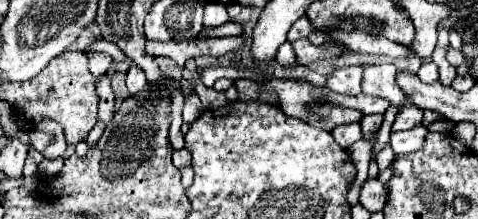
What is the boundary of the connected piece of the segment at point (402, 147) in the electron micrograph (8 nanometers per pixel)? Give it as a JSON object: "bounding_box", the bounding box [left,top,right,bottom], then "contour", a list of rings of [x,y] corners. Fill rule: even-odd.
{"bounding_box":[391,123,429,155],"contour":[[[423,123],[413,129],[407,129],[407,131],[391,133],[391,149],[395,151],[395,155],[419,151],[427,139],[427,133],[429,133],[427,125],[423,125]]]}

